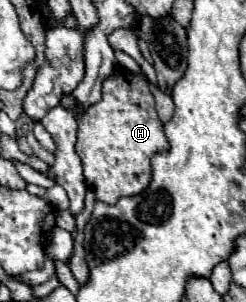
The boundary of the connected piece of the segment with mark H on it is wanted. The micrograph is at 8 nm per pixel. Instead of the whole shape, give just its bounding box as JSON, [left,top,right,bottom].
[76,68,168,204]

